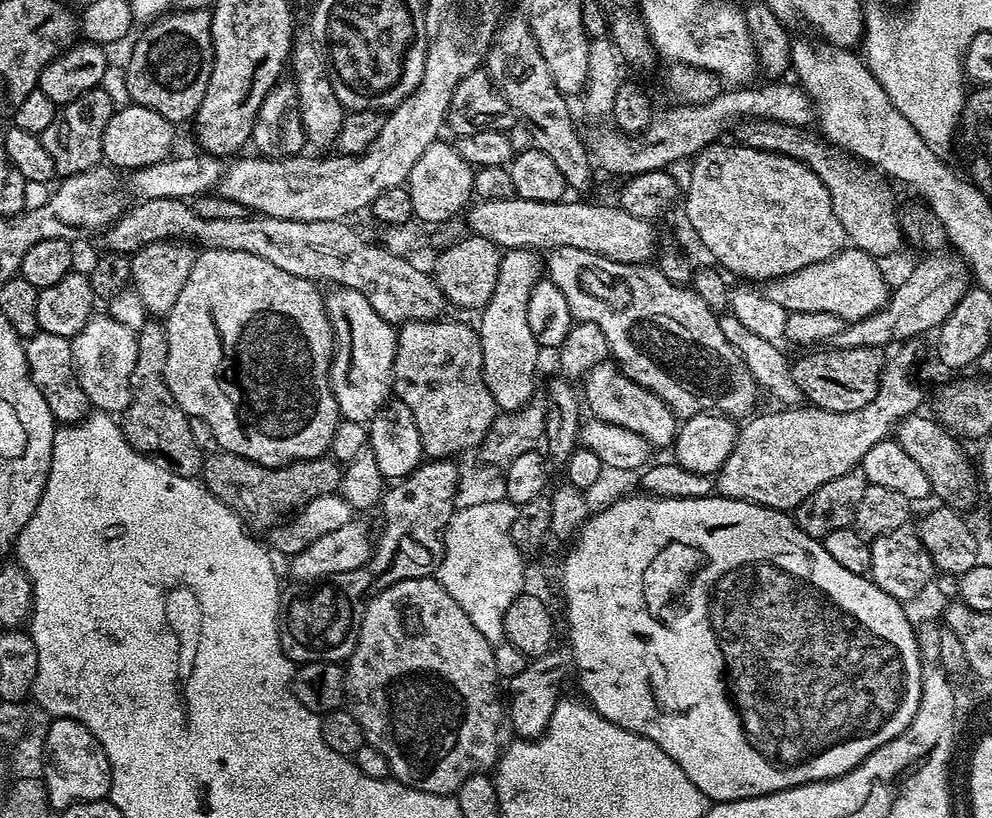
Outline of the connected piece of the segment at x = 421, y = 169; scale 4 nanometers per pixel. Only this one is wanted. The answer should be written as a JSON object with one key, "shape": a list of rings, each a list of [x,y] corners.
{"shape":[[[437,142],[426,146],[426,154],[414,162],[414,170],[410,170],[407,187],[410,198],[414,201],[414,217],[417,221],[425,220],[428,224],[440,224],[451,216],[456,216],[469,207],[474,196],[472,177],[474,169],[458,154],[451,143]]]}

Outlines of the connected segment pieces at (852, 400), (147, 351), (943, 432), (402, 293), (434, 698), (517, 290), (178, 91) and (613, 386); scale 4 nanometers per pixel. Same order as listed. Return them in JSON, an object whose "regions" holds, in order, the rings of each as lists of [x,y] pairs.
{"regions":[[[[829,347],[827,350],[815,352],[802,355],[804,357],[800,361],[796,360],[791,365],[793,380],[809,405],[825,408],[831,412],[849,412],[866,406],[866,402],[875,398],[880,385],[880,371],[884,369],[886,363],[885,357],[880,357],[881,349],[842,350]]],[[[149,318],[136,333],[138,358],[134,358],[132,397],[130,406],[122,413],[124,436],[136,452],[149,456],[158,466],[179,476],[196,478],[201,475],[206,459],[200,453],[197,433],[190,426],[189,417],[174,402],[170,386],[166,386],[166,354],[168,353],[168,330],[159,319]]],[[[913,414],[902,418],[894,433],[895,442],[902,446],[902,450],[906,450],[906,454],[910,454],[910,458],[914,458],[914,462],[918,462],[918,466],[922,466],[926,478],[930,478],[932,496],[940,499],[937,501],[949,508],[965,510],[976,500],[972,493],[972,472],[968,469],[968,460],[960,453],[953,433],[939,419],[924,415]]],[[[154,198],[153,200],[140,200],[136,205],[137,208],[132,209],[124,216],[112,221],[110,227],[103,233],[104,248],[109,252],[119,252],[121,254],[131,254],[138,251],[139,248],[145,248],[151,244],[157,244],[163,240],[178,240],[181,242],[191,242],[193,245],[199,246],[201,249],[207,250],[213,248],[214,250],[238,250],[246,254],[258,254],[258,258],[266,258],[266,262],[274,262],[274,266],[279,266],[282,270],[287,270],[290,274],[298,274],[298,278],[306,278],[313,282],[321,282],[325,280],[328,286],[335,286],[338,288],[349,288],[350,290],[358,290],[358,294],[362,294],[366,298],[366,302],[370,302],[370,306],[374,306],[374,310],[378,310],[378,314],[387,324],[399,326],[401,324],[408,324],[412,320],[438,320],[445,315],[446,310],[449,311],[450,305],[448,299],[442,294],[442,290],[432,279],[427,271],[424,272],[420,268],[415,268],[408,258],[403,256],[396,256],[390,253],[383,246],[375,248],[372,244],[367,244],[354,229],[351,228],[351,223],[344,220],[323,220],[322,222],[298,222],[297,220],[283,220],[282,218],[274,218],[273,216],[262,216],[259,214],[245,214],[242,218],[202,218],[195,210],[193,210],[191,203],[185,202],[183,199],[176,198]]],[[[439,579],[400,580],[377,592],[368,601],[358,642],[346,661],[346,707],[358,718],[366,743],[386,754],[395,779],[407,788],[451,797],[466,778],[495,769],[502,755],[501,678],[494,666],[494,645],[482,638]]],[[[530,248],[507,249],[500,257],[494,294],[490,294],[490,302],[479,313],[478,331],[482,346],[484,381],[497,409],[504,414],[519,411],[532,400],[536,392],[536,384],[532,379],[536,376],[542,349],[534,338],[534,333],[530,331],[526,310],[530,304],[530,294],[545,272],[546,264],[539,251]]],[[[185,8],[165,14],[149,23],[140,36],[140,41],[132,48],[126,61],[125,82],[131,103],[141,104],[162,118],[180,126],[183,120],[191,121],[202,106],[206,86],[210,82],[212,69],[212,14],[207,8]]],[[[605,362],[594,366],[594,370],[590,370],[587,376],[583,377],[582,384],[584,384],[583,399],[586,401],[587,407],[588,404],[592,407],[593,417],[596,420],[604,420],[608,424],[617,424],[626,430],[634,430],[634,434],[638,434],[653,449],[664,448],[667,444],[669,447],[675,441],[678,417],[670,410],[670,406],[666,406],[666,402],[662,402],[662,398],[658,398],[658,394],[646,390],[641,384],[630,379],[615,363]]]]}

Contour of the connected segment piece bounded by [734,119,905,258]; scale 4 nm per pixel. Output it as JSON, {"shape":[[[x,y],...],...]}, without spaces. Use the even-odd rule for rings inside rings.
{"shape":[[[742,119],[734,128],[737,145],[756,148],[759,152],[776,152],[779,156],[789,156],[791,160],[799,160],[808,167],[826,186],[834,214],[838,214],[838,222],[842,222],[845,237],[855,247],[877,258],[894,255],[900,244],[902,248],[905,238],[900,233],[897,201],[892,201],[892,192],[883,184],[885,181],[861,161],[825,140],[823,135],[808,131],[812,130],[805,130],[796,122],[783,124],[776,120],[762,119]]]}

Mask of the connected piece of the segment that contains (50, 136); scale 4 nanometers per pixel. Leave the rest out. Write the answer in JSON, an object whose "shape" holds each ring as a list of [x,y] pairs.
{"shape":[[[102,87],[86,90],[86,94],[82,94],[82,98],[74,98],[74,102],[63,105],[57,111],[54,122],[50,122],[50,126],[46,126],[46,130],[39,135],[42,146],[46,146],[46,154],[50,154],[50,158],[54,162],[57,177],[77,176],[101,167],[104,160],[102,138],[106,134],[106,126],[110,122],[113,111],[110,95],[106,94],[106,90]]]}

